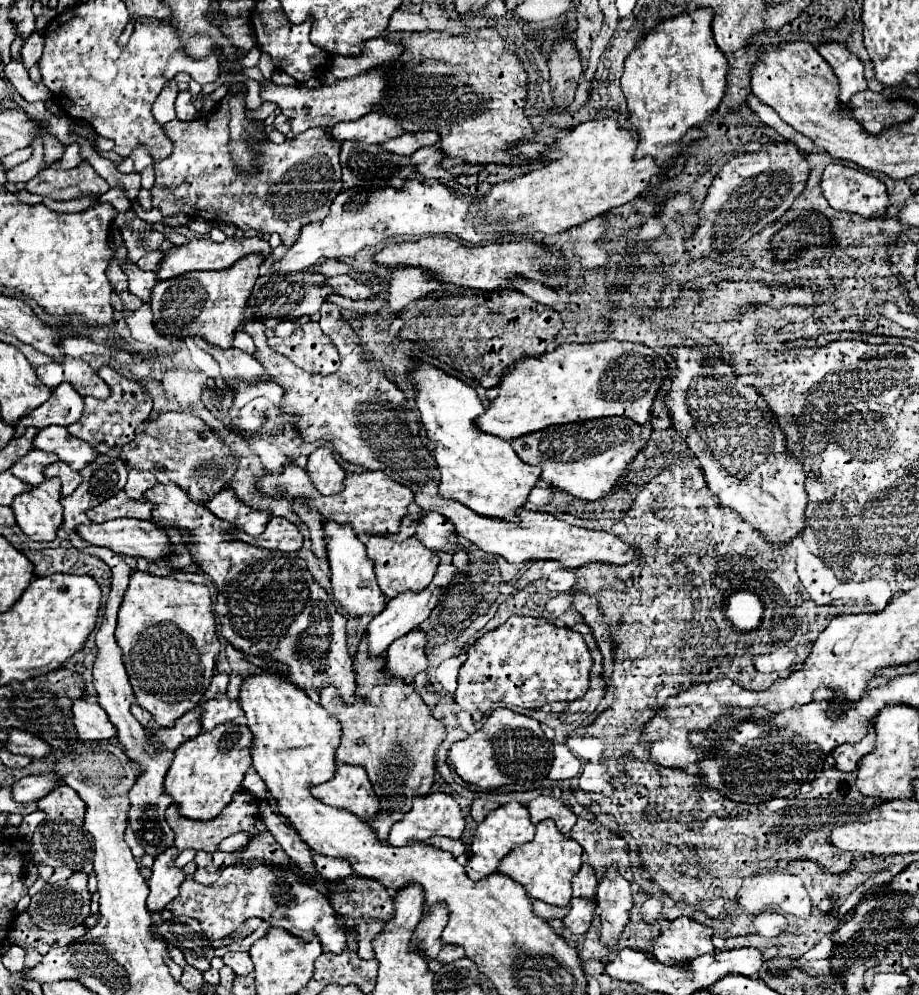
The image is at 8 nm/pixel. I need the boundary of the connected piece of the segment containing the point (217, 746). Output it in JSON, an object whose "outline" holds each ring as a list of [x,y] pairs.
{"outline":[[[226,721],[226,725],[218,725],[218,729],[212,729],[210,733],[204,731],[182,743],[174,751],[174,761],[164,783],[166,793],[178,803],[180,815],[198,821],[214,819],[232,801],[232,793],[252,765],[250,745],[252,733],[248,725],[238,725],[234,721]]]}

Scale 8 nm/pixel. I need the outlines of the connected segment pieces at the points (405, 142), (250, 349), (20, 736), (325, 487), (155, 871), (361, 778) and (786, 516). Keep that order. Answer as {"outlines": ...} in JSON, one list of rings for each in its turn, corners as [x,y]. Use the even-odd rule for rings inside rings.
{"outlines":[[[[420,131],[420,133],[404,133],[396,139],[390,139],[386,143],[382,143],[382,147],[390,153],[398,153],[398,155],[412,155],[414,151],[422,149],[422,147],[430,147],[438,141],[438,133],[430,133],[430,131]]],[[[242,329],[234,333],[234,341],[232,341],[232,347],[238,347],[250,355],[254,355],[254,341],[250,335],[246,335]]],[[[10,729],[8,735],[10,737],[8,737],[8,743],[6,743],[6,749],[14,755],[24,755],[24,757],[30,757],[30,759],[42,759],[42,757],[48,757],[52,753],[50,745],[46,745],[44,741],[40,741],[38,737],[30,735],[30,733]]],[[[318,447],[310,457],[306,471],[310,471],[310,481],[322,495],[336,495],[344,489],[344,469],[336,463],[328,447]]],[[[166,849],[164,853],[158,853],[154,865],[152,865],[152,877],[148,881],[150,895],[148,895],[148,909],[150,911],[162,911],[176,895],[180,883],[186,879],[184,871],[176,867],[176,857],[180,855],[178,849]]],[[[338,763],[334,779],[316,785],[310,791],[326,805],[344,807],[360,819],[374,819],[380,809],[380,799],[362,767]]],[[[672,347],[670,355],[674,357],[678,369],[672,377],[668,393],[664,395],[664,407],[672,419],[672,427],[700,461],[708,489],[718,495],[724,507],[738,511],[744,521],[766,533],[764,537],[772,545],[784,545],[800,535],[804,529],[806,509],[804,469],[802,463],[786,451],[786,435],[782,433],[768,403],[754,387],[742,385],[732,373],[732,367],[726,361],[720,361],[720,357],[714,357],[708,363],[708,353],[690,347]]]]}

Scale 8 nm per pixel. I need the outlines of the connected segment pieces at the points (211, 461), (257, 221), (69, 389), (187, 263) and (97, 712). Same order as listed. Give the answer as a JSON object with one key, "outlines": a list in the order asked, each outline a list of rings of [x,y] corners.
{"outlines":[[[[168,411],[158,417],[150,417],[138,429],[138,437],[122,449],[122,461],[126,467],[138,471],[150,471],[158,483],[174,483],[184,489],[192,501],[206,505],[214,493],[230,487],[234,469],[238,469],[238,457],[234,451],[196,415]]],[[[224,98],[220,101],[219,109],[214,111],[214,115],[201,116],[190,123],[174,119],[163,125],[166,135],[174,145],[174,151],[168,159],[154,163],[156,181],[150,190],[152,207],[158,208],[164,217],[184,213],[188,217],[202,217],[214,223],[216,221],[234,223],[242,231],[254,229],[260,233],[278,233],[282,239],[282,245],[286,247],[294,245],[294,241],[300,235],[300,229],[308,223],[322,221],[328,215],[334,197],[342,191],[342,168],[338,163],[342,141],[330,137],[330,131],[322,127],[312,127],[282,145],[272,143],[266,135],[262,135],[262,141],[260,141],[262,155],[258,155],[258,173],[238,173],[234,169],[234,163],[230,161],[230,151],[228,151],[229,121],[229,105],[227,99]]],[[[62,383],[52,391],[52,397],[34,409],[34,427],[44,429],[50,425],[68,427],[80,421],[84,409],[84,399],[70,383]]],[[[200,237],[200,239],[190,239],[188,243],[180,245],[180,247],[172,247],[164,253],[162,261],[160,261],[160,267],[158,267],[158,273],[156,273],[156,279],[158,281],[166,281],[170,277],[178,277],[178,275],[184,275],[184,273],[190,273],[190,271],[220,271],[220,269],[228,269],[232,267],[238,259],[242,259],[244,255],[250,255],[250,253],[260,253],[264,257],[270,255],[270,245],[268,241],[264,239],[258,239],[258,237],[242,237],[242,239],[226,239],[224,243],[216,243],[212,239],[206,239],[206,237]]],[[[76,699],[74,707],[74,727],[80,741],[106,741],[116,737],[116,729],[106,717],[106,711],[98,703],[88,703],[86,699]]]]}

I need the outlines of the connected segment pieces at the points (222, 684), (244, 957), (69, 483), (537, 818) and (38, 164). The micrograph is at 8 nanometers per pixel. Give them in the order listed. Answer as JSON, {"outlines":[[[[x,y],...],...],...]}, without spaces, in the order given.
{"outlines":[[[[216,673],[216,675],[212,677],[212,683],[210,683],[208,691],[204,693],[204,699],[214,699],[214,697],[226,693],[228,681],[230,681],[230,675],[228,675],[228,673]]],[[[226,953],[222,959],[230,969],[234,969],[236,975],[250,975],[254,971],[254,965],[248,953]]],[[[58,461],[46,467],[46,477],[58,477],[62,481],[62,495],[70,495],[74,493],[74,489],[82,483],[82,477],[78,471],[72,471],[66,463]]],[[[536,797],[534,801],[528,803],[528,811],[530,811],[530,817],[532,817],[532,823],[540,823],[542,819],[554,819],[556,821],[556,827],[566,835],[570,833],[570,829],[574,827],[576,823],[576,815],[570,807],[568,801],[564,799],[554,799],[554,797]]],[[[45,128],[40,129],[40,135],[34,139],[32,157],[30,157],[28,161],[16,165],[14,169],[10,169],[10,171],[6,173],[6,177],[8,177],[10,183],[16,183],[16,185],[18,185],[18,183],[26,183],[26,181],[30,181],[32,177],[36,177],[36,173],[40,173],[40,169],[44,169],[44,148],[42,143],[42,135],[44,133],[46,133]]]]}

